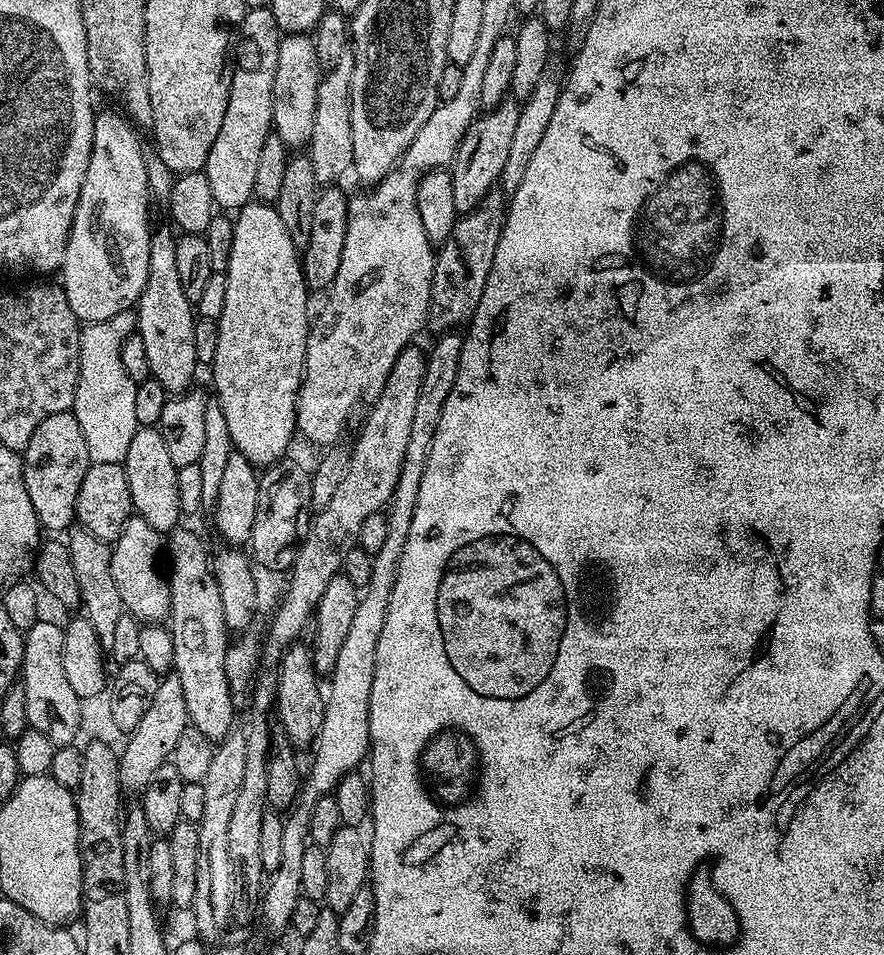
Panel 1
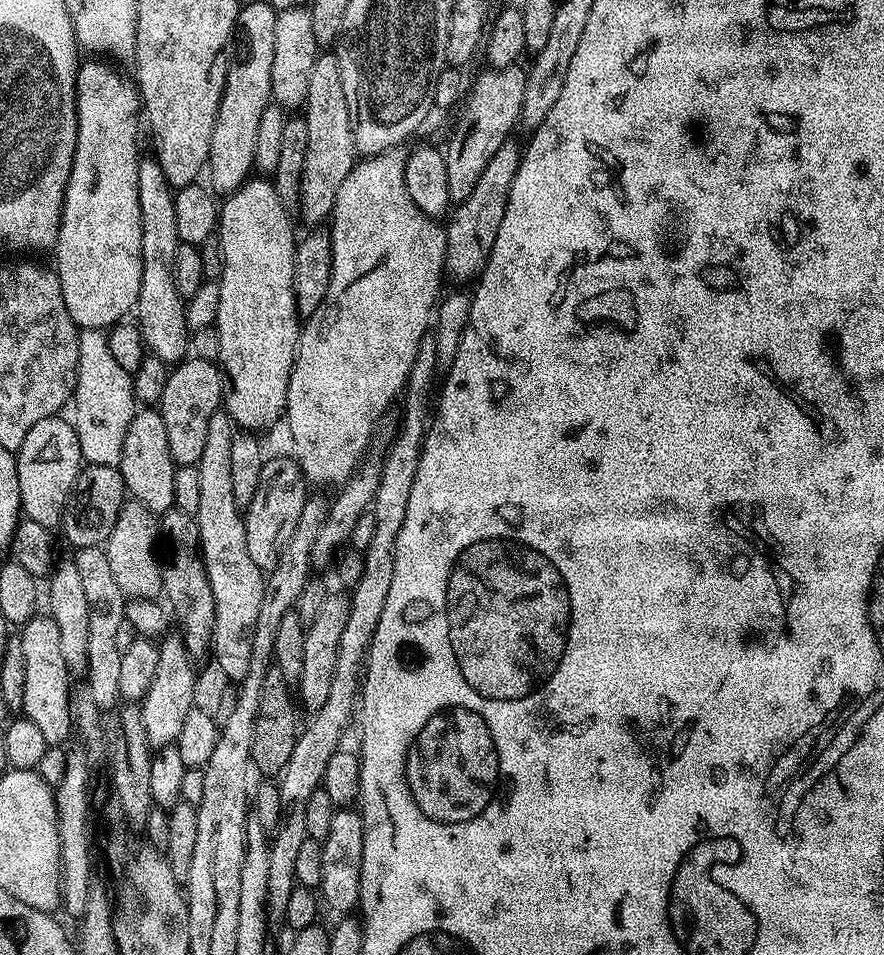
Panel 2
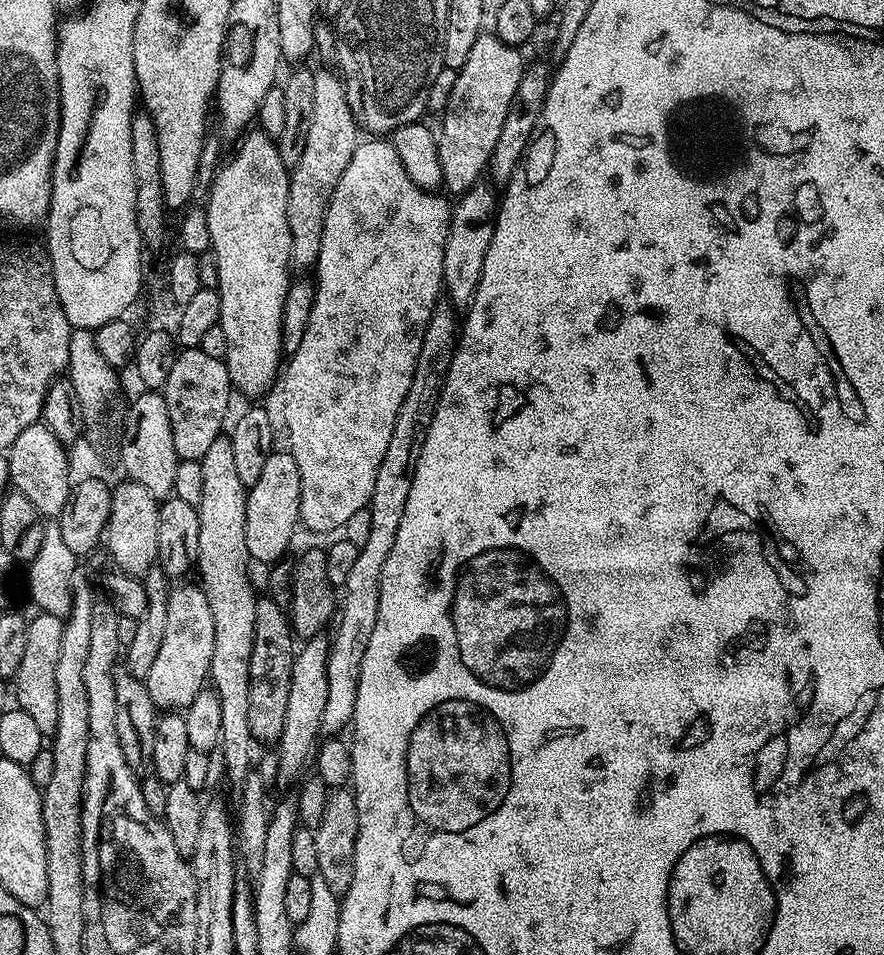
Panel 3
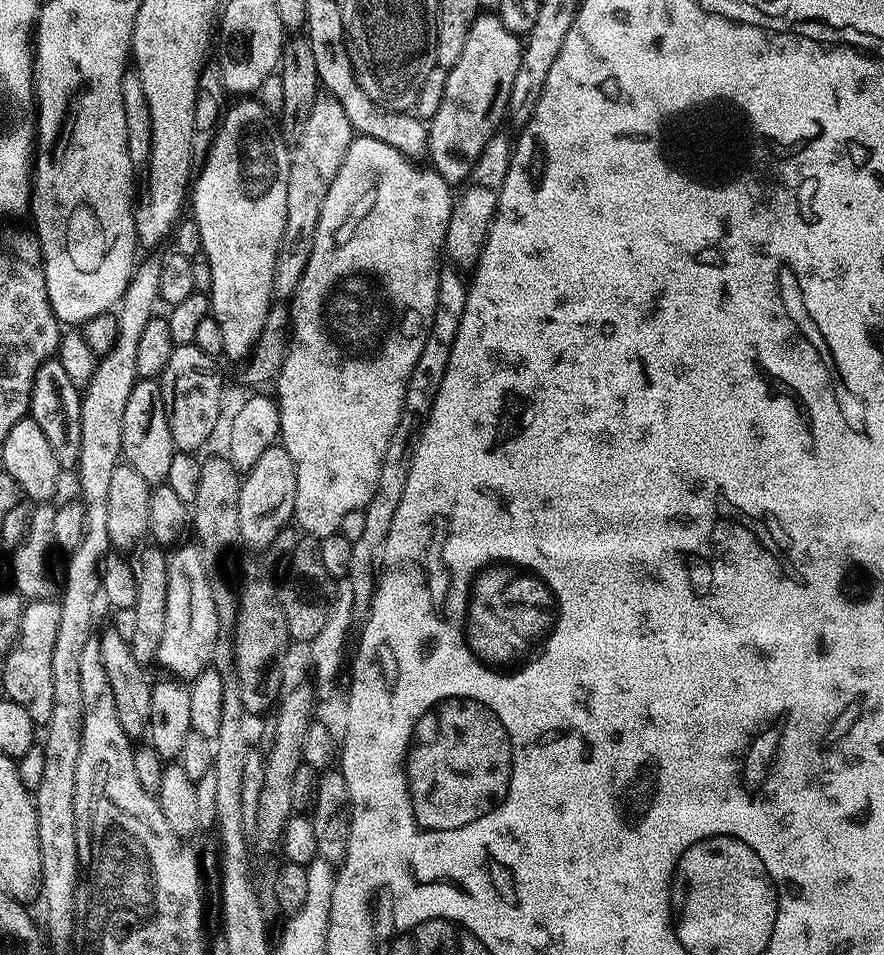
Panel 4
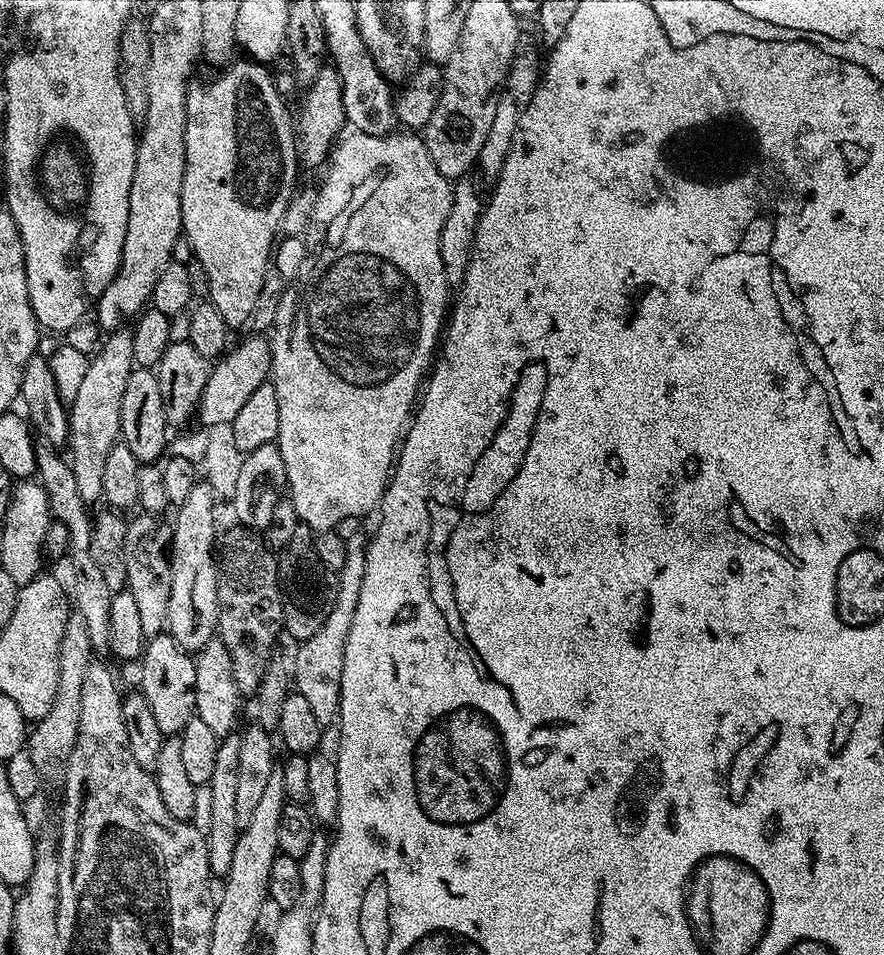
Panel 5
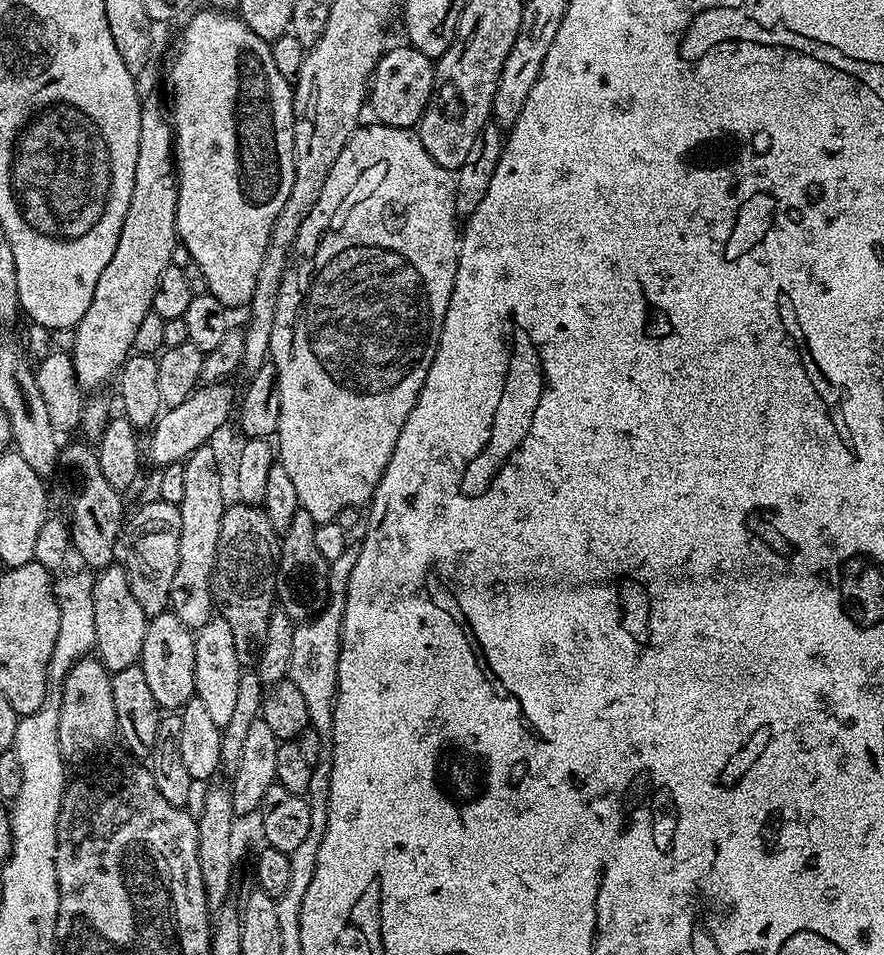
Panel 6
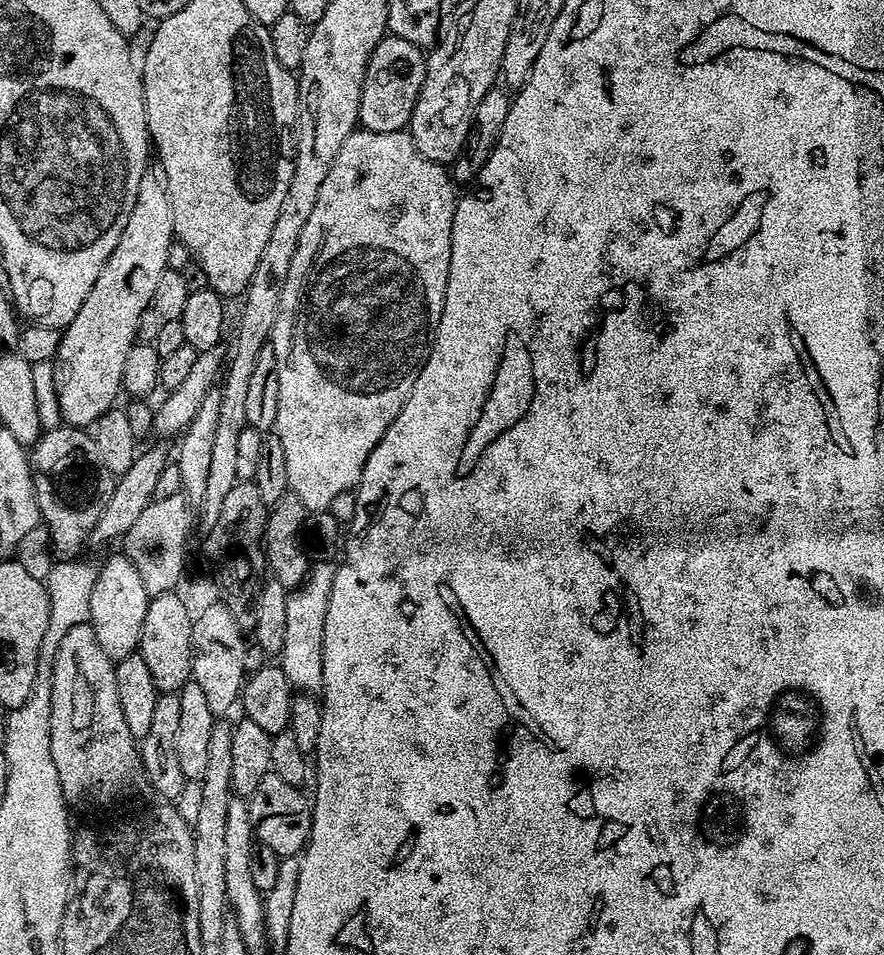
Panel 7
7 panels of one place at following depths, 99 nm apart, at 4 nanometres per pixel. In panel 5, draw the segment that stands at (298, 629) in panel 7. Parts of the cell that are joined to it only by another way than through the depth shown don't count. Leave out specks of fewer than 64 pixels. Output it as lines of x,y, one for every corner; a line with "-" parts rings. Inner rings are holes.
367,531
354,534
347,540
346,562
338,573
336,601
330,618
322,622
322,630
309,640
299,641
300,648
294,655
294,688
306,698
314,718
321,726
335,725
340,715
340,695
342,694
342,666
346,658
346,638
350,634
350,622
354,622
354,610
358,610
358,593
362,591
362,574
366,566
366,550
370,536

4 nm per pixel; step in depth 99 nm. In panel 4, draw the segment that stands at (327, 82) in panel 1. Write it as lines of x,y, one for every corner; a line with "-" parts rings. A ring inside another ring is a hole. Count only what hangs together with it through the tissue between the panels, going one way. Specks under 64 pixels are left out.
321,94
306,121
306,131
291,149
290,182
286,182
286,226
274,262
273,301
291,301
294,290
298,290
298,282
302,282
302,270
306,270
310,250
314,250
314,230
318,230
322,202
326,202
326,194
330,194
330,182
334,182
353,138
350,118
346,118
346,110
342,110
338,98

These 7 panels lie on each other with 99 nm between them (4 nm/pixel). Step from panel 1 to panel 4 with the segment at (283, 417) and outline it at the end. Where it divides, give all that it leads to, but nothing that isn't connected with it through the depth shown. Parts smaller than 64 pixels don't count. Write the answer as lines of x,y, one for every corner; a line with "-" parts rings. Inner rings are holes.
240,98
237,104
229,103
223,113
223,119
215,135
211,137
208,147
208,155
204,165
198,169
198,175
190,188
190,216
198,226
198,234
202,234
202,254
210,262
210,278
212,279
212,291
210,293
210,315
218,322
222,330
222,342
224,343
224,356
227,359
243,361
253,346
258,342
258,334
262,334
262,326
266,326
268,309
272,307
272,279
274,278
274,262
278,254
278,246
282,242
282,230
286,226
286,182
290,182
290,166
292,165
292,153
289,141
280,133
277,117
266,110
266,106
256,98

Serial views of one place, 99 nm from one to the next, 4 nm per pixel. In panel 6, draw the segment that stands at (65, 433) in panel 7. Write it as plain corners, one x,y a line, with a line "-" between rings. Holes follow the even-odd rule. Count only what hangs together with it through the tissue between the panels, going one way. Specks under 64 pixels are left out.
65,443
60,450
58,468
58,476
72,480
72,485
68,488
67,519
70,521
75,555
80,555
89,564
85,564
89,569
103,570
113,563
116,556
116,543
126,519
125,497
114,486
110,486
110,482
106,482
98,466
96,453
91,447

